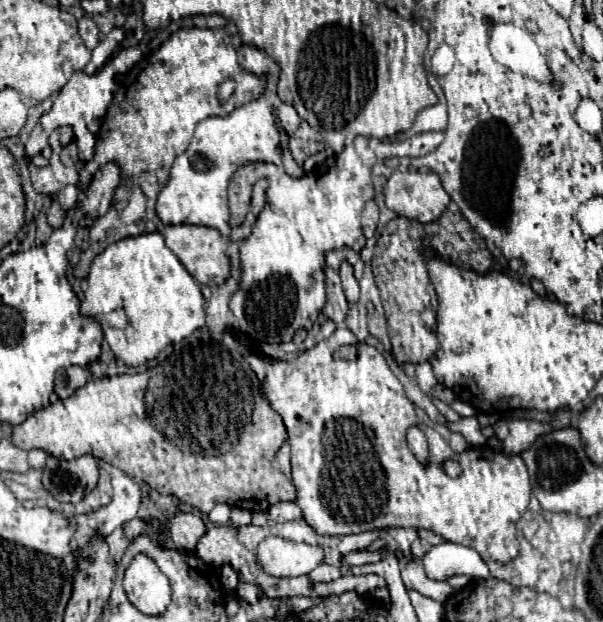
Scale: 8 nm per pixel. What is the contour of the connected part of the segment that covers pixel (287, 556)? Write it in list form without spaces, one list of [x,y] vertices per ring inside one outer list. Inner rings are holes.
[[[269,536],[259,544],[257,560],[271,576],[301,576],[323,562],[323,548]]]

